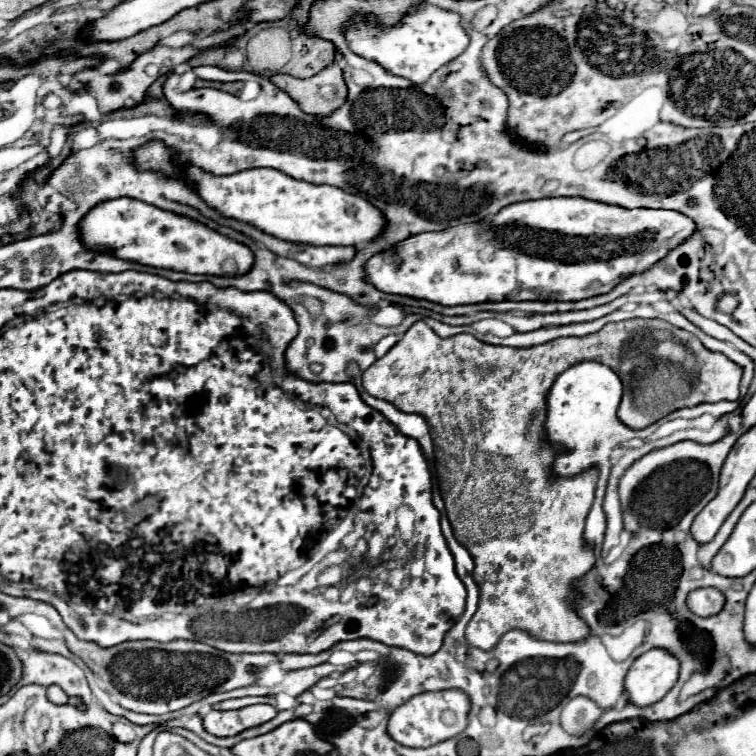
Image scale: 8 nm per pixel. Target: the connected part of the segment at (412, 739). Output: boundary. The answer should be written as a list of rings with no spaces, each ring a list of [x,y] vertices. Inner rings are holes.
[[[447,689],[447,691],[433,691],[421,693],[409,699],[407,703],[399,705],[387,723],[387,735],[403,747],[431,747],[445,739],[459,735],[467,727],[467,713],[469,713],[469,699],[463,691]]]

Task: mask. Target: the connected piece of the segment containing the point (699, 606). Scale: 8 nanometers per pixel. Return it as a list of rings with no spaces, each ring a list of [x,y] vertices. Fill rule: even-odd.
[[[715,587],[695,589],[687,597],[687,607],[699,617],[713,617],[725,607],[725,595]]]

